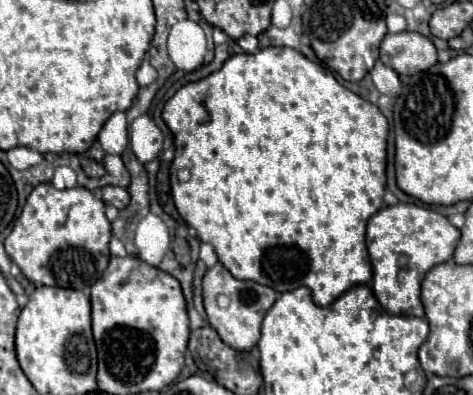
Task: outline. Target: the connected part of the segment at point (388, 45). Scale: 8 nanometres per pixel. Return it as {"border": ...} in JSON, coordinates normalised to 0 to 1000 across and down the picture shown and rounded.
{"border":[[[884,81],[816,86],[803,111],[803,152],[850,192],[896,182],[926,157],[922,116]]]}

